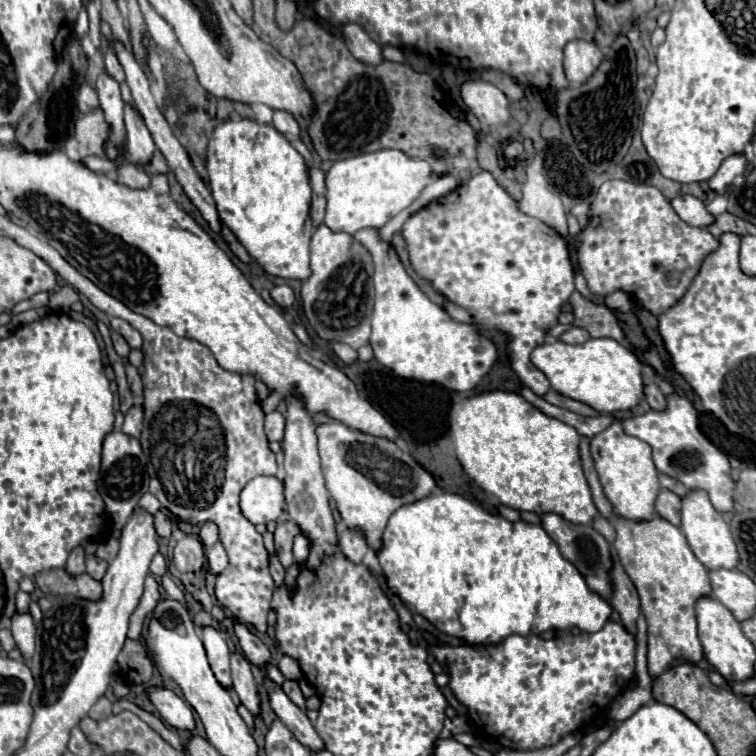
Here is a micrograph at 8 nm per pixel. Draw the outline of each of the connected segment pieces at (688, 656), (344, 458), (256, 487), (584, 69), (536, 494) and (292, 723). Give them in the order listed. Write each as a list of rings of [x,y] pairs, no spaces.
[[[615,518],[615,530],[617,538],[613,542],[613,548],[617,550],[617,558],[631,578],[633,586],[639,592],[641,598],[641,612],[647,618],[649,630],[647,630],[647,668],[651,678],[661,676],[669,664],[675,658],[685,658],[691,664],[697,664],[703,660],[703,646],[697,638],[697,622],[695,622],[695,602],[703,596],[711,596],[711,584],[709,584],[709,572],[707,568],[697,560],[697,556],[691,552],[685,536],[681,530],[673,524],[669,524],[663,518],[653,518],[649,522],[629,522],[623,518]]]
[[[341,422],[317,424],[315,434],[319,440],[325,484],[345,526],[361,528],[367,534],[369,546],[375,550],[381,548],[381,534],[389,516],[397,508],[429,496],[429,492],[435,488],[431,474],[427,474],[405,452],[395,450],[391,454],[389,446],[381,448],[379,438],[357,432]]]
[[[257,476],[241,492],[241,512],[253,524],[279,520],[283,508],[283,482],[277,476]]]
[[[571,40],[563,48],[563,70],[571,86],[583,84],[601,64],[603,54],[595,42]]]
[[[501,390],[471,396],[453,406],[449,424],[449,436],[463,470],[481,490],[497,496],[501,504],[535,514],[553,512],[573,524],[589,524],[599,514],[581,468],[577,430],[561,420],[547,418],[543,412],[523,400],[523,396]]]
[[[269,678],[265,680],[265,688],[269,692],[269,700],[271,700],[271,708],[275,710],[277,718],[293,732],[293,736],[303,744],[307,746],[309,750],[313,752],[319,752],[325,748],[323,740],[319,738],[319,734],[315,732],[315,728],[311,726],[309,718],[305,716],[303,710],[299,710],[287,696],[285,692],[281,690],[281,686],[277,686],[275,682],[271,682]]]

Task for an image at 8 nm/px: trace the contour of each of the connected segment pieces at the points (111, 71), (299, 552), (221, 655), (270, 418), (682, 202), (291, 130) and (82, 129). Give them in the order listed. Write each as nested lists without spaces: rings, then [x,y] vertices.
[[[107,52],[105,54],[105,70],[117,82],[123,82],[125,80],[125,72],[123,72],[123,68],[121,68],[121,64],[119,64],[119,60],[117,60],[117,56],[113,52]]]
[[[295,536],[293,540],[293,556],[297,562],[305,562],[309,554],[309,540],[305,536]]]
[[[203,628],[201,630],[201,640],[203,640],[203,646],[207,650],[207,656],[209,656],[209,664],[211,664],[211,670],[215,674],[215,678],[219,680],[219,684],[223,688],[231,688],[231,670],[229,670],[229,648],[227,648],[227,642],[225,638],[213,630],[213,628]]]
[[[271,412],[265,416],[265,434],[269,440],[277,440],[281,442],[283,438],[283,430],[285,430],[285,418],[281,412]]]
[[[677,196],[673,202],[671,202],[673,210],[679,214],[679,218],[683,222],[687,222],[689,226],[697,226],[697,228],[707,228],[709,224],[715,222],[715,218],[707,212],[705,204],[695,198],[695,196]]]
[[[273,110],[273,126],[287,136],[297,136],[299,134],[299,124],[295,122],[293,114],[283,112],[283,110]]]
[[[97,108],[95,112],[81,114],[75,120],[75,140],[77,140],[77,150],[81,158],[89,154],[103,156],[103,142],[109,134],[109,126],[103,120],[103,112]]]

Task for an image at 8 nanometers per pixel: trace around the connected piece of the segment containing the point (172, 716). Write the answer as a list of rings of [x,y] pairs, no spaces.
[[[147,688],[151,702],[157,706],[161,718],[165,724],[177,728],[177,730],[193,730],[195,728],[195,718],[191,706],[173,694],[167,688]]]

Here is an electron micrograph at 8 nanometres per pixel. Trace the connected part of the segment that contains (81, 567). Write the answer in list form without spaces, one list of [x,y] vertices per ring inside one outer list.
[[[77,546],[71,554],[69,560],[65,564],[65,570],[69,576],[79,576],[85,572],[85,554],[83,554],[83,546]]]

